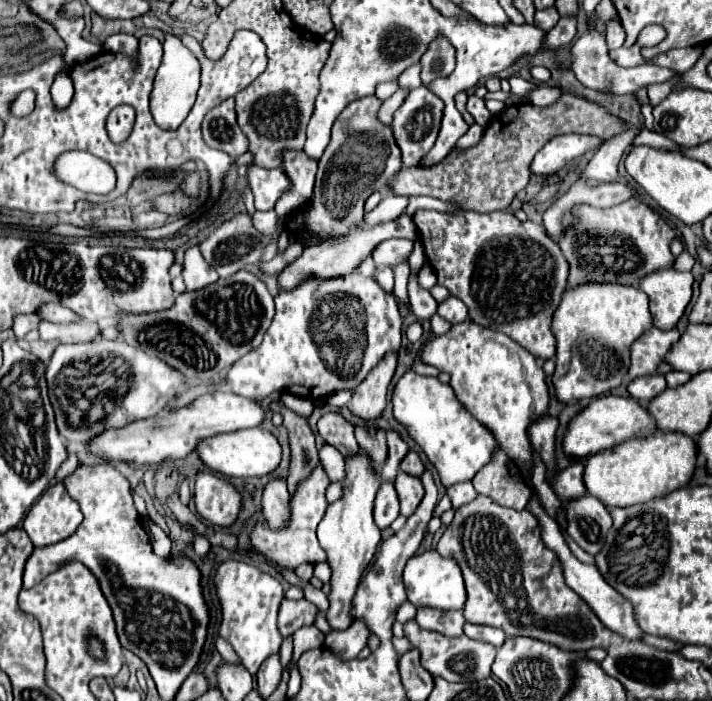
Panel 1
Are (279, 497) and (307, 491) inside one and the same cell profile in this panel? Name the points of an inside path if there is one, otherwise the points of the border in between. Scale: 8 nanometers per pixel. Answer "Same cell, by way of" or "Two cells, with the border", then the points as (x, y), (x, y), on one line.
Two cells, with the border (264, 523), (267, 524), (269, 528), (273, 528), (273, 530), (277, 530), (277, 528), (286, 528), (288, 521), (291, 517), (291, 496)

